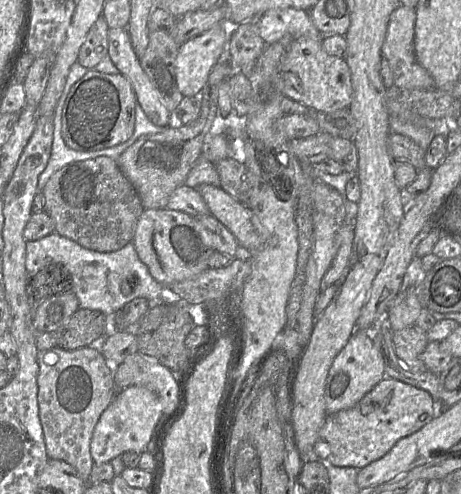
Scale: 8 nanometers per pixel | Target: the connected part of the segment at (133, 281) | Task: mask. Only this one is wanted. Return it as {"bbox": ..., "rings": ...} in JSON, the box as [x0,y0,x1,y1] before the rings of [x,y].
{"bbox":[25,232,166,318],"rings":[[[57,232],[35,241],[26,241],[25,267],[28,276],[34,276],[41,269],[51,264],[65,267],[71,275],[71,291],[75,293],[80,308],[98,310],[111,318],[126,303],[135,298],[144,298],[149,302],[161,302],[166,295],[166,289],[150,274],[147,266],[139,259],[132,242],[120,250],[108,253],[100,253],[88,250],[73,240],[59,235]]]}

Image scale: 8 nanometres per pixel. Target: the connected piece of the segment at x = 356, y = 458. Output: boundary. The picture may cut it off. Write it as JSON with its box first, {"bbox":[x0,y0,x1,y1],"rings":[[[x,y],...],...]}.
{"bbox":[314,377,438,469],"rings":[[[385,377],[354,407],[327,414],[314,452],[322,462],[361,469],[387,454],[400,439],[420,430],[438,412],[437,401],[427,391]]]}

